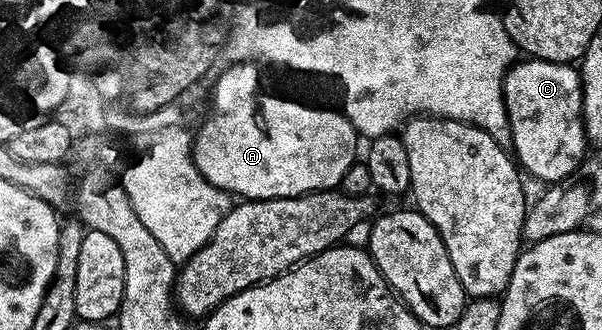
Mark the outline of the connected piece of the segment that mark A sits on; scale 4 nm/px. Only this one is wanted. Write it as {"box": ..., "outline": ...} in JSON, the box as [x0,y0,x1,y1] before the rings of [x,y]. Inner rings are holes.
{"box":[193,61,359,200],"outline":[[[254,61],[230,63],[227,71],[215,81],[210,112],[198,135],[196,131],[193,136],[194,164],[209,183],[243,200],[296,197],[337,188],[344,173],[348,173],[350,166],[359,158],[358,132],[341,110],[329,111],[326,107],[313,107],[310,103],[289,99],[278,91],[270,91],[257,65]]]}

